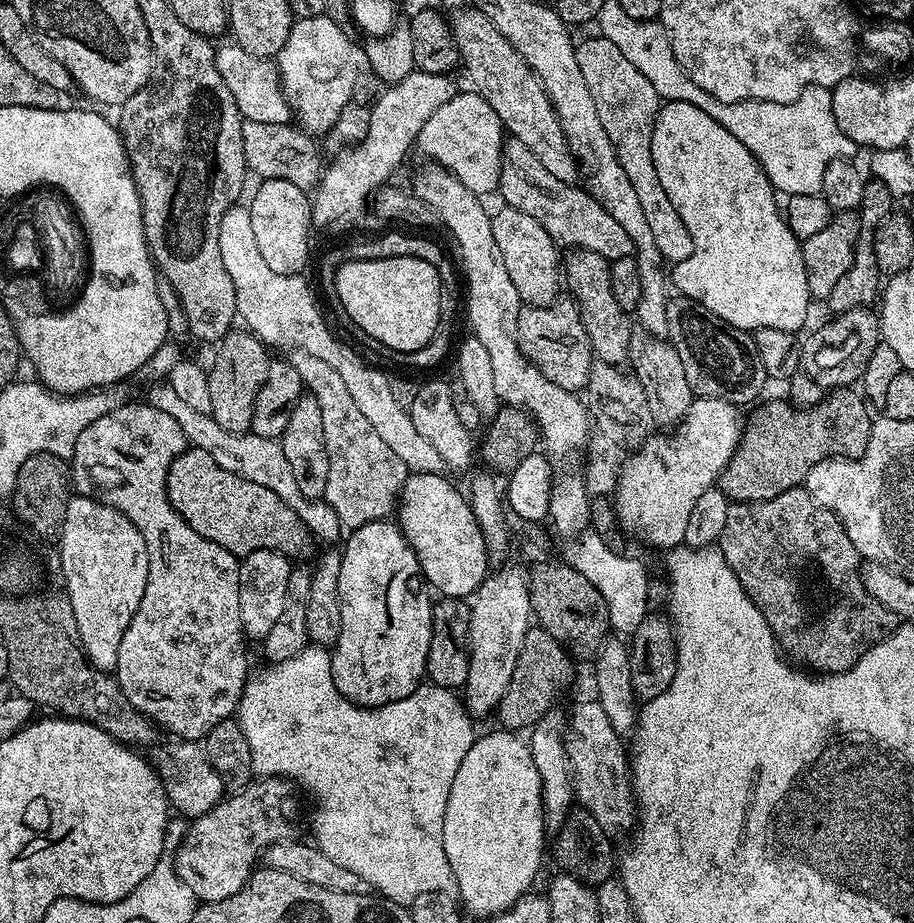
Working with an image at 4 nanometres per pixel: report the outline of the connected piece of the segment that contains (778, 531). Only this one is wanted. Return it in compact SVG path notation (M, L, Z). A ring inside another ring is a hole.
M802 486L762 502L729 503L726 526L720 535L718 547L754 606L758 606L763 614L779 651L813 673L848 671L859 662L862 654L869 652L897 627L897 617L877 600L870 598L862 586L859 573L862 557L850 542L838 517L816 504Z

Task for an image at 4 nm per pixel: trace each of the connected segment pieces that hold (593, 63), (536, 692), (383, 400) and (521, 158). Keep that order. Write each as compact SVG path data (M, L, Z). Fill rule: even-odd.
M593 34L589 40L579 41L576 57L582 78L586 78L586 86L594 97L594 106L598 106L598 119L610 137L622 170L626 170L626 178L630 178L630 186L634 186L638 194L638 203L646 214L646 223L650 225L654 243L658 245L658 254L662 254L664 261L672 266L690 258L694 238L690 238L686 222L682 222L678 210L674 210L670 198L666 198L666 190L662 190L662 182L658 182L658 170L654 170L654 154L650 150L656 114L662 107L659 94L622 55L622 50L618 50L618 46L604 36Z
M539 626L528 629L518 654L518 666L510 678L510 686L506 686L506 694L500 700L498 717L505 729L527 729L553 707L556 695L567 686L572 676L572 664L567 655L565 645L555 640L546 629Z
M237 202L226 210L218 234L218 251L222 253L222 266L226 266L230 282L234 282L237 317L248 323L245 324L247 331L263 340L265 345L274 344L278 348L286 348L285 350L306 351L335 369L339 377L346 382L346 387L350 390L351 398L360 413L366 414L374 433L402 458L409 473L430 474L445 471L438 450L434 450L434 446L430 446L430 442L426 442L426 438L418 434L411 411L399 405L394 398L391 390L393 381L390 377L388 378L382 369L367 364L350 345L343 344L328 329L328 324L316 305L316 296L312 293L311 286L304 281L305 277L277 274L270 270L270 265L258 251L258 241L254 239L254 230L250 223L250 210L243 203Z
M511 138L504 142L498 196L504 199L505 205L530 214L561 249L581 248L596 252L610 262L633 255L630 234L610 218L608 211L594 197L589 196L583 187L554 178L554 174L550 174L550 170L546 170L546 166L542 166L522 142Z

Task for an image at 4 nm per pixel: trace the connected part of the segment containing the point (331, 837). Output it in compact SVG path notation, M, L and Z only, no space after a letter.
M324 646L303 648L294 658L286 658L286 662L269 663L260 673L249 675L244 693L240 699L238 719L246 734L246 742L250 742L250 762L253 773L257 777L282 776L285 780L295 782L316 799L316 813L312 816L312 836L317 848L331 858L338 866L358 874L362 882L368 884L373 893L379 894L395 904L410 906L414 898L423 892L441 892L447 896L456 896L456 879L450 870L450 862L442 846L442 822L446 810L446 798L450 798L450 786L454 786L454 774L458 774L458 766L462 766L462 758L466 758L466 750L476 741L477 729L472 729L473 717L466 714L461 697L451 688L443 688L431 682L422 682L406 698L398 698L398 702L379 704L377 708L361 708L350 702L334 686L332 677L332 653Z

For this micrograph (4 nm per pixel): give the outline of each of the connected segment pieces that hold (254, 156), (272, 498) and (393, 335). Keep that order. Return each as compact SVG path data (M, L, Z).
M250 122L242 126L242 146L245 167L254 170L265 180L291 182L299 189L310 192L318 185L322 175L323 162L320 150L309 133L291 123Z
M185 448L181 456L174 458L166 478L170 506L178 510L190 530L198 530L202 538L218 542L218 546L230 550L230 554L238 558L249 556L256 548L275 548L289 558L302 555L310 541L302 518L298 518L278 494L236 472L223 468L204 448Z
M399 256L398 258L378 258L362 262L346 262L336 269L336 300L344 307L346 315L352 319L356 328L361 328L372 340L377 340L389 353L413 352L430 338L434 338L436 327L440 321L442 293L438 270L430 266L430 262L422 262L422 258Z

